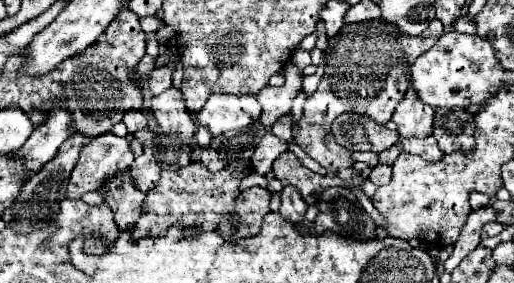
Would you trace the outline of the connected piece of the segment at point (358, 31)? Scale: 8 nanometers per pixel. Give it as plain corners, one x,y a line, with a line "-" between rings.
384,18
366,20
360,24
346,24
340,34
330,38
328,48
324,50
324,78
320,80
316,92
306,100
302,118
292,124
292,136
294,142
310,154
320,166
326,168
326,174
314,174
306,170
302,164
290,162
286,156
274,162
274,174
284,186
294,186
302,194
302,198
308,204
316,204
324,190
332,186
344,186
344,188
360,188
364,178
360,172
354,170
352,152
340,146
336,142
330,142
330,124
332,120
342,112
358,112
372,118
376,124
386,124
396,104
404,98
408,86
410,86
410,66
412,62
430,50
436,40
444,34
444,28
440,20
430,21
428,30
424,30
420,36
408,36

